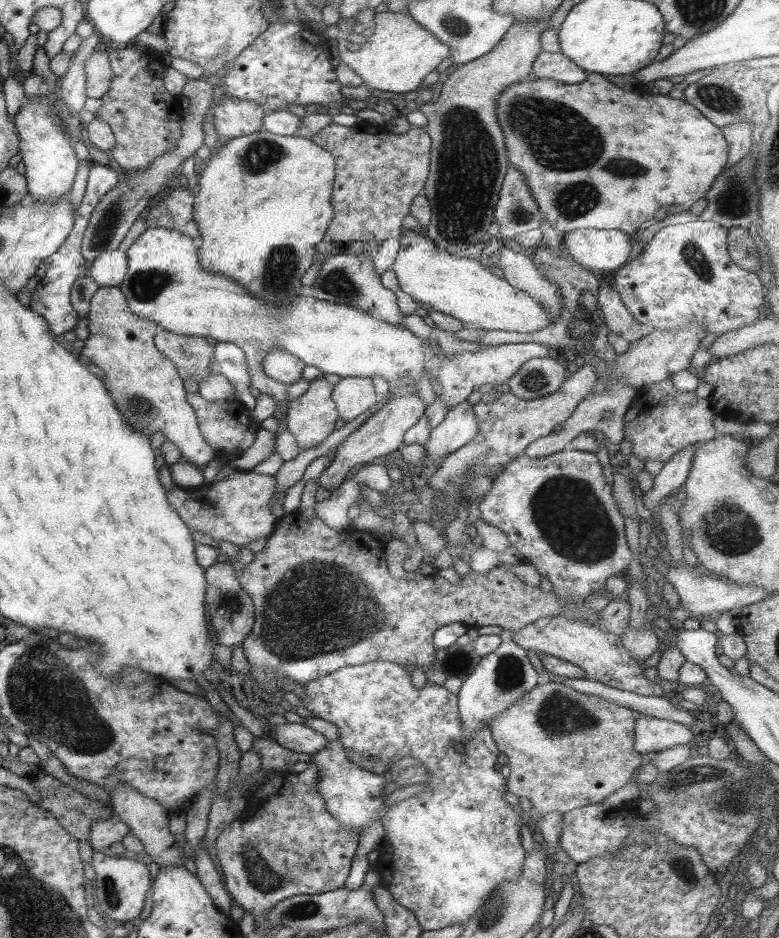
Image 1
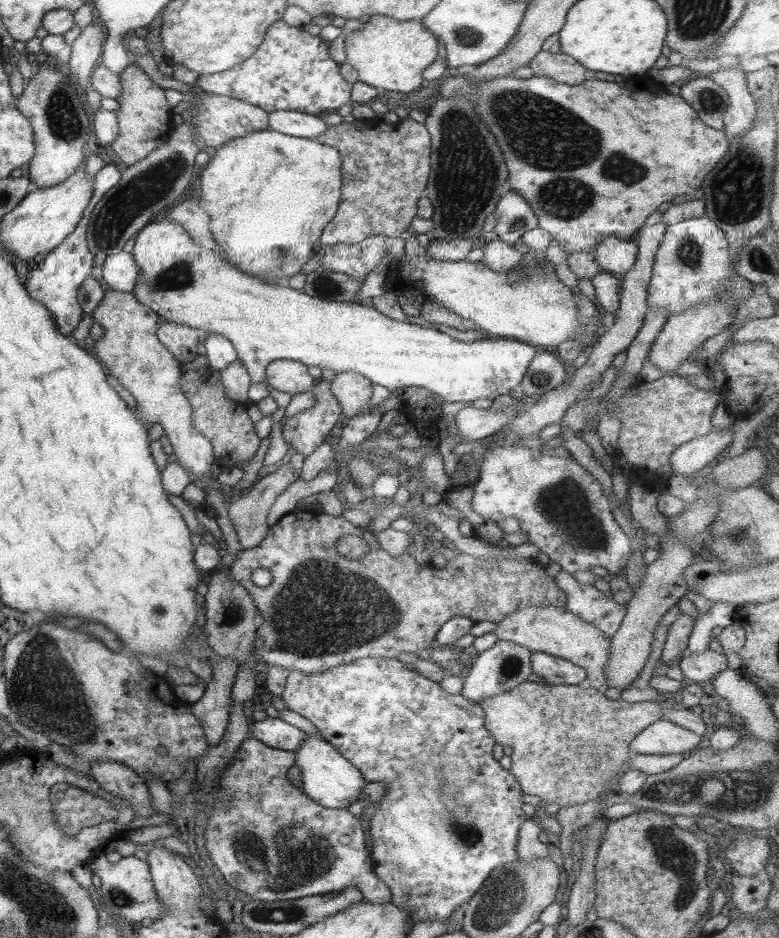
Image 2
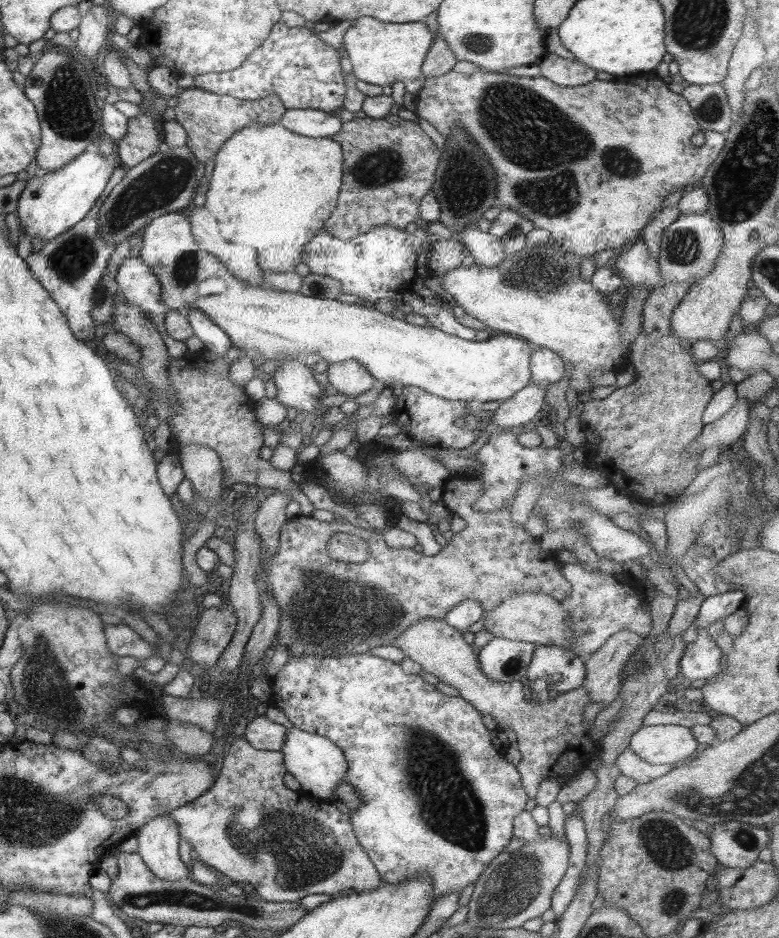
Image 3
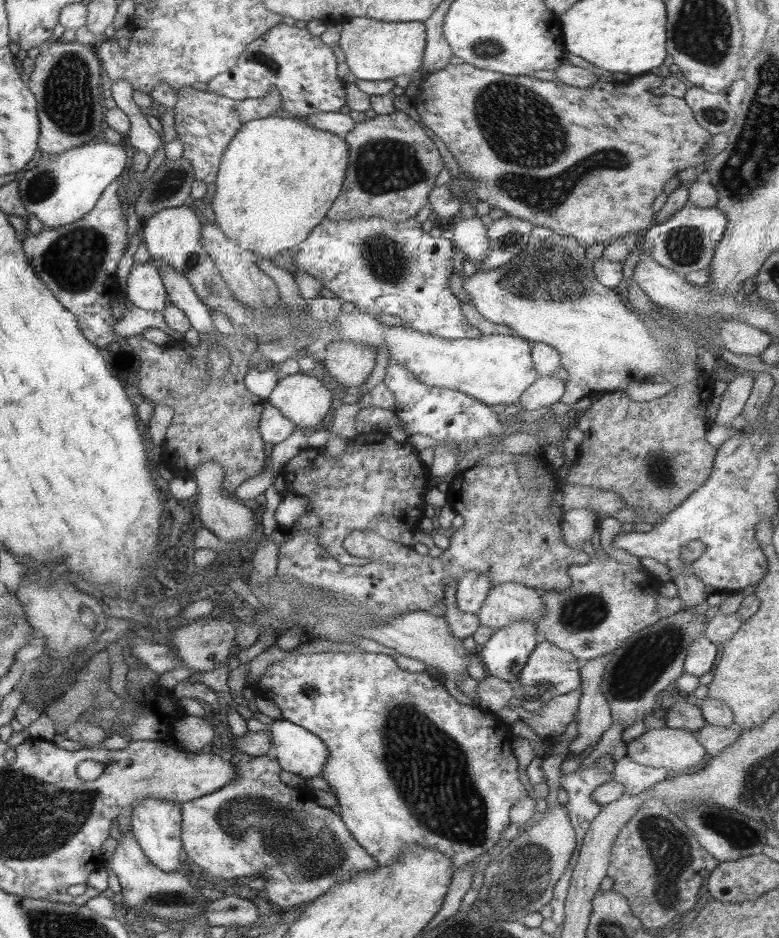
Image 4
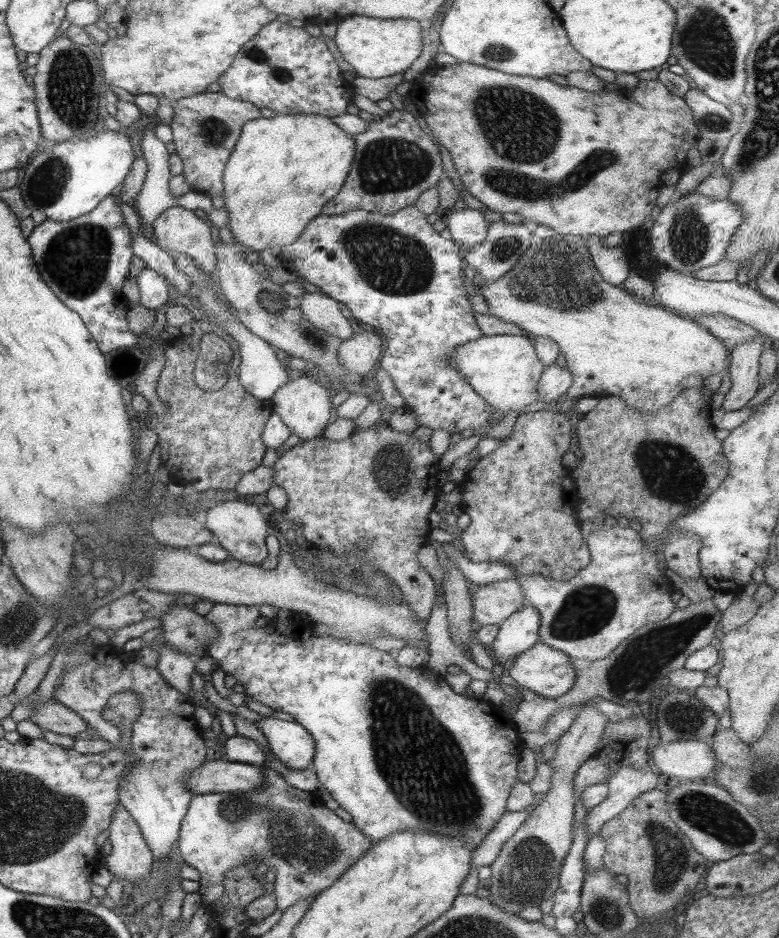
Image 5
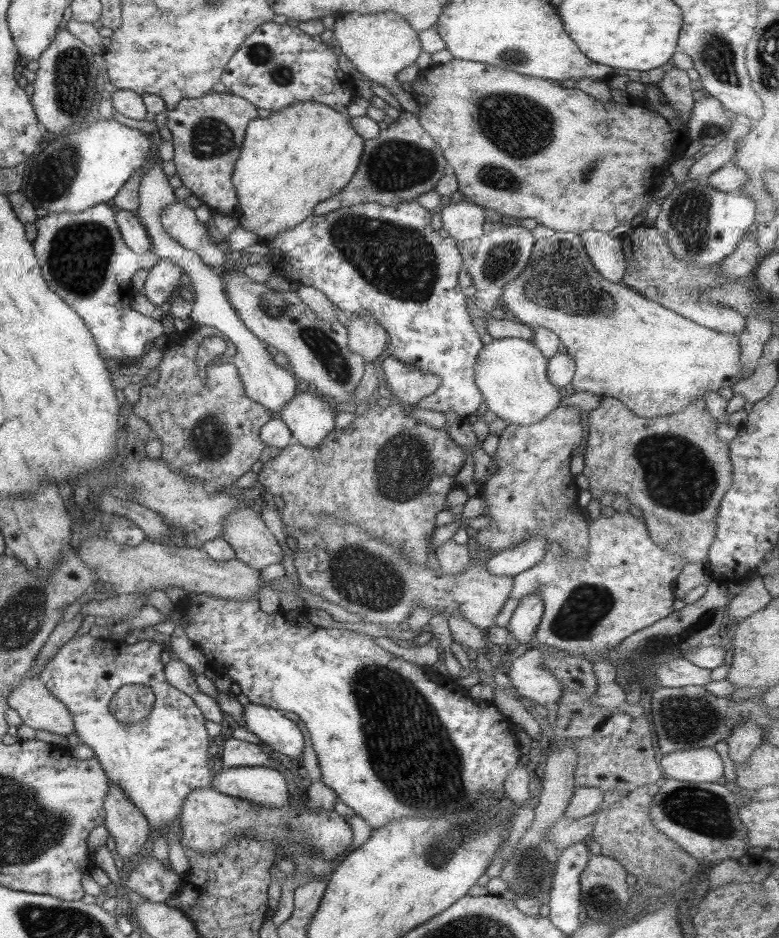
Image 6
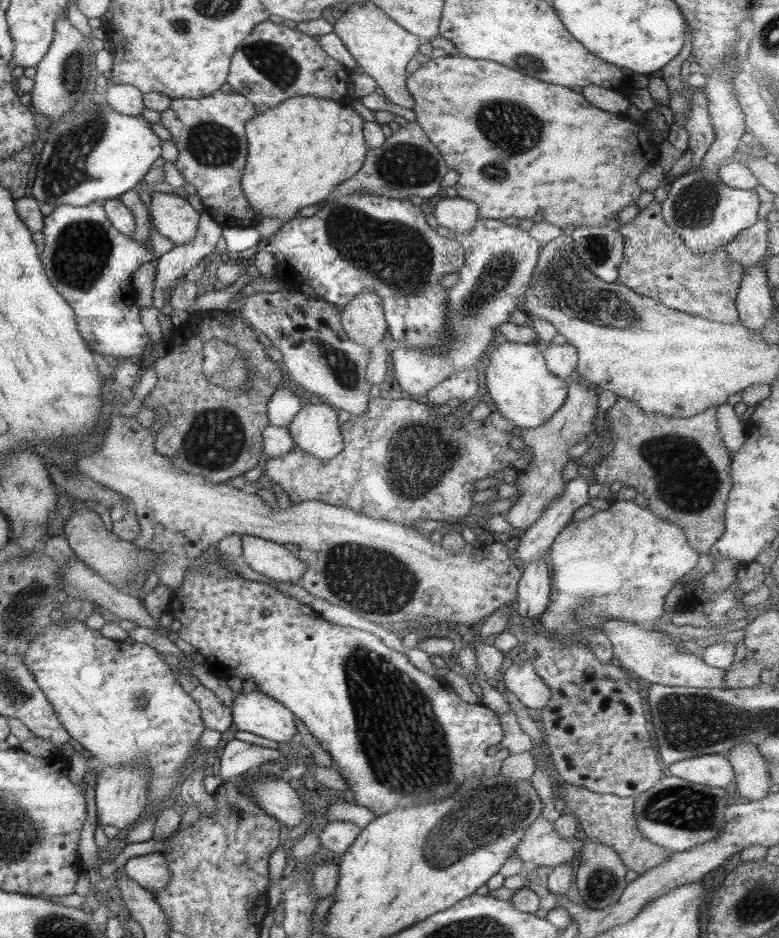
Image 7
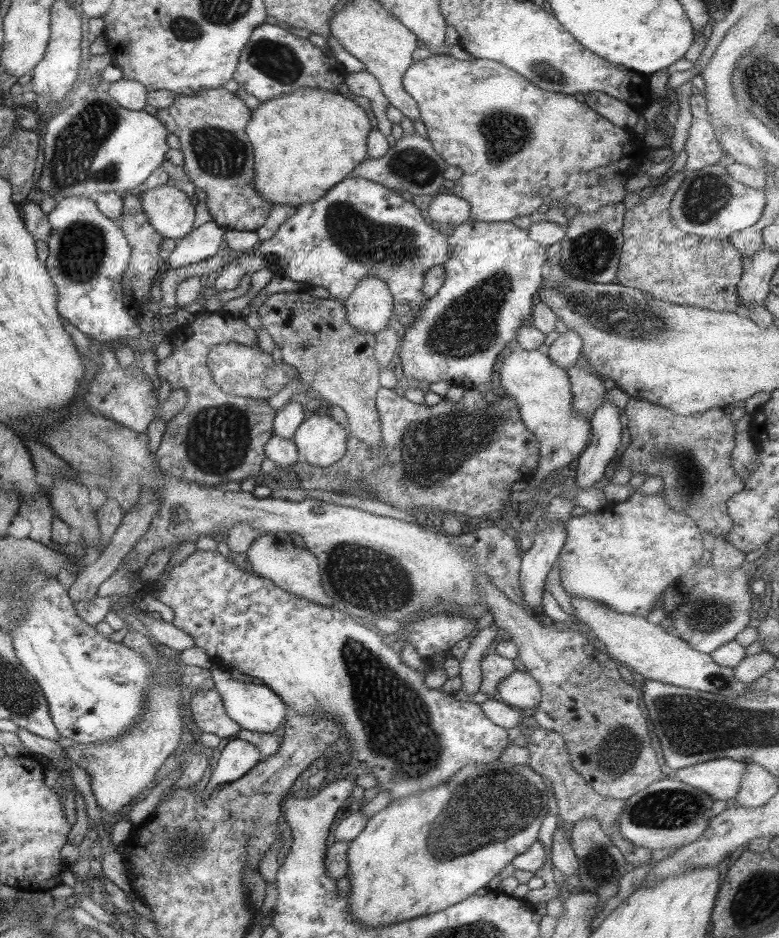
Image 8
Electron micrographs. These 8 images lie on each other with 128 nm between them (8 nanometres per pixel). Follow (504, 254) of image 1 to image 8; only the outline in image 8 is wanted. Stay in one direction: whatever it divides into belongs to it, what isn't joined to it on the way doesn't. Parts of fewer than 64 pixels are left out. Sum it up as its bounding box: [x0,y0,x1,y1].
[427,192,469,226]

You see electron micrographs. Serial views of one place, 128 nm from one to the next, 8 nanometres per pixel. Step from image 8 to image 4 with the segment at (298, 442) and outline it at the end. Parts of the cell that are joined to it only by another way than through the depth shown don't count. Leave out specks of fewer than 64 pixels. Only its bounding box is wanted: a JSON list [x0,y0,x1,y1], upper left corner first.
[266,372,336,432]

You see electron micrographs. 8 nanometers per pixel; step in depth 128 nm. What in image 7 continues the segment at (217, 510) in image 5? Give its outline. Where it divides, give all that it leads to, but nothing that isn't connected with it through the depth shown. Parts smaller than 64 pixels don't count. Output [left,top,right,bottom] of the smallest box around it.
[241,534,305,583]

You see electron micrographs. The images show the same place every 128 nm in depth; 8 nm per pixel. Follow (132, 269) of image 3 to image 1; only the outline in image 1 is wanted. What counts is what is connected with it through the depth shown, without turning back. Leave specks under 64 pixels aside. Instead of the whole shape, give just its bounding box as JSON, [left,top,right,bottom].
[86,250,128,287]

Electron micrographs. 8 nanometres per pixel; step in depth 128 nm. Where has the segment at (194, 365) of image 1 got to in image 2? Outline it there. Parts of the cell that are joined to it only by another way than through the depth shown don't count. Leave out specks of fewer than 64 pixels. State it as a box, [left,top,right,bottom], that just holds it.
[156,319,201,365]

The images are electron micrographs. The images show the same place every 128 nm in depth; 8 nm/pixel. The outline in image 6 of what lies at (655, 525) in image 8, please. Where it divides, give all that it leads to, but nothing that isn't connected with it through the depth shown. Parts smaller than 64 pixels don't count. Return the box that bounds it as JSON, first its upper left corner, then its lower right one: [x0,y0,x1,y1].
[493,511,686,658]

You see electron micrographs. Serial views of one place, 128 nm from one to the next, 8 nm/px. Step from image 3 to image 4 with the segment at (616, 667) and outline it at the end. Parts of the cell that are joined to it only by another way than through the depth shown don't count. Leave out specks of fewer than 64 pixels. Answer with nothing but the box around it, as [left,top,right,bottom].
[568,652,613,756]

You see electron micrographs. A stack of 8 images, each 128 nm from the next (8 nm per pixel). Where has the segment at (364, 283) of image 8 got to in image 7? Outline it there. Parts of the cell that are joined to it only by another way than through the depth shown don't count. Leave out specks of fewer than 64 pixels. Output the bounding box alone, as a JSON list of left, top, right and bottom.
[340,290,388,349]

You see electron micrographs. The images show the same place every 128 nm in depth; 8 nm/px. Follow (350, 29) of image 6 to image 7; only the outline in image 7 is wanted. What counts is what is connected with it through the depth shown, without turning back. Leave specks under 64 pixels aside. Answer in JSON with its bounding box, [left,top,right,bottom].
[332,2,419,110]

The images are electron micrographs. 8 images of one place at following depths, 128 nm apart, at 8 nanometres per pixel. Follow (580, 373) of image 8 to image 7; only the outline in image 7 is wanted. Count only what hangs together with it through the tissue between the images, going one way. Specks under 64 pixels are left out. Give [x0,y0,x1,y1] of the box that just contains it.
[502,376,597,530]

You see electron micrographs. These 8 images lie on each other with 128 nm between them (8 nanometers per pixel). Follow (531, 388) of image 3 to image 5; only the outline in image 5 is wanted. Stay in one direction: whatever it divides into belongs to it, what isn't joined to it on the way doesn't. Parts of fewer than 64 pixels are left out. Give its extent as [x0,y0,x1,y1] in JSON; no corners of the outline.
[537,363,571,405]

